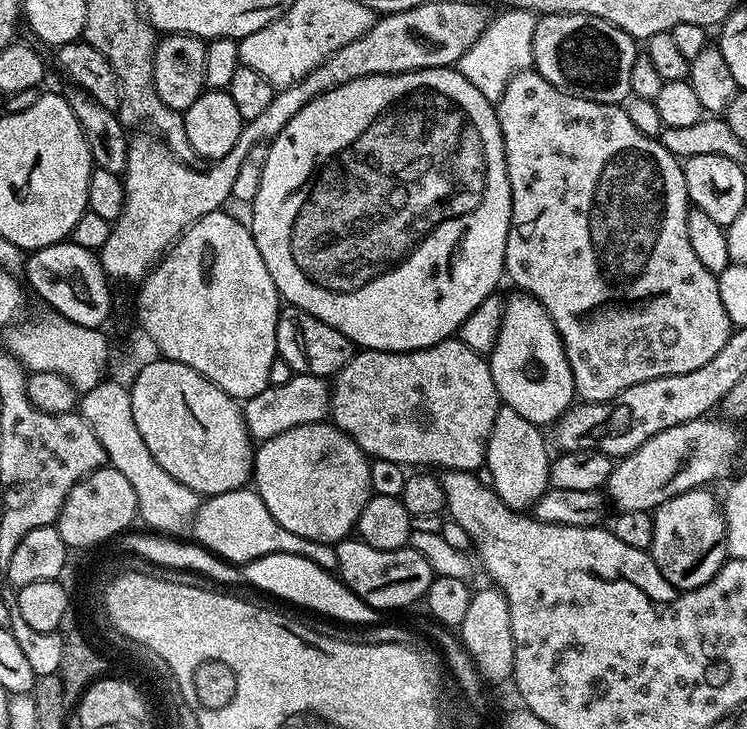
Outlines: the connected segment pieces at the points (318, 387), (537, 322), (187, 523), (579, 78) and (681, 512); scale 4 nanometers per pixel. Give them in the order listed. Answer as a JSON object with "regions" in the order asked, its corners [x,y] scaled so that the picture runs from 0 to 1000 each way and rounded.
{"regions":[[[[392,513],[388,524],[360,527],[351,540],[340,540],[340,546],[325,550],[324,564],[336,602],[352,606],[394,584],[430,580],[442,565],[442,532],[435,517]]],[[[705,403],[680,406],[664,473],[652,490],[673,558],[693,562],[704,579],[743,583],[772,547],[763,497],[747,453],[726,414]]],[[[149,519],[141,520],[108,542],[104,560],[126,595],[131,597],[146,638],[167,652],[179,669],[186,712],[203,723],[199,726],[218,734],[241,735],[246,733],[244,730],[250,731],[265,700],[268,680],[230,656],[201,623],[177,571],[173,534]]],[[[754,16],[740,22],[723,22],[715,41],[712,86],[716,97],[731,112],[747,118],[764,132],[784,134],[807,143],[834,144],[846,130],[843,91],[854,75],[853,56],[843,47],[827,41],[806,25],[790,19]]],[[[940,668],[908,678],[877,698],[873,711],[873,770],[881,776],[892,798],[912,809],[933,807],[950,798],[950,793],[961,787],[969,770],[976,767],[969,698],[961,680],[948,674],[953,672]]]]}

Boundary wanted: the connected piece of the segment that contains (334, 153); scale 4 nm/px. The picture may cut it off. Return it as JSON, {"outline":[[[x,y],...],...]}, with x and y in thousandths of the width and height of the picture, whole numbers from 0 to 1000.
{"outline":[[[609,92],[572,93],[558,99],[534,99],[526,104],[486,104],[474,107],[426,134],[420,134],[359,198],[356,228],[351,233],[351,255],[335,281],[337,325],[367,381],[376,413],[390,421],[420,431],[436,447],[447,447],[478,479],[495,483],[553,483],[604,466],[614,457],[618,442],[652,406],[660,405],[676,383],[675,350],[677,326],[685,298],[683,244],[675,215],[675,191],[664,160],[660,139],[629,118]]]}

